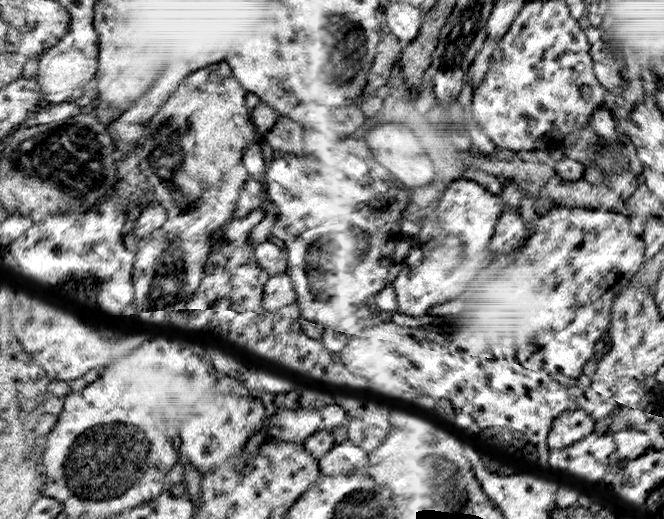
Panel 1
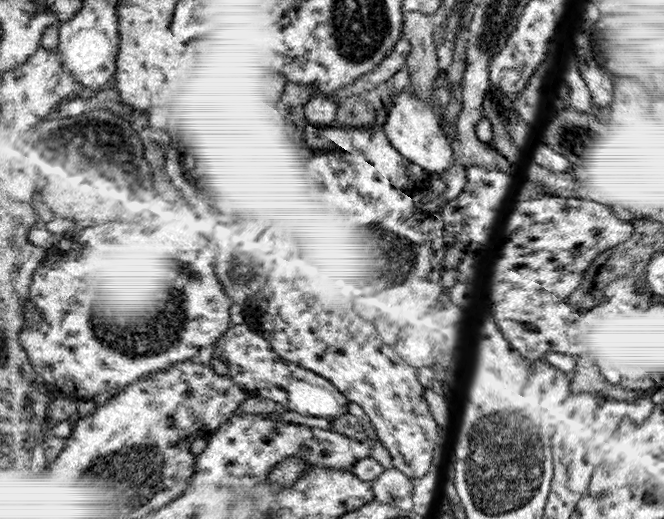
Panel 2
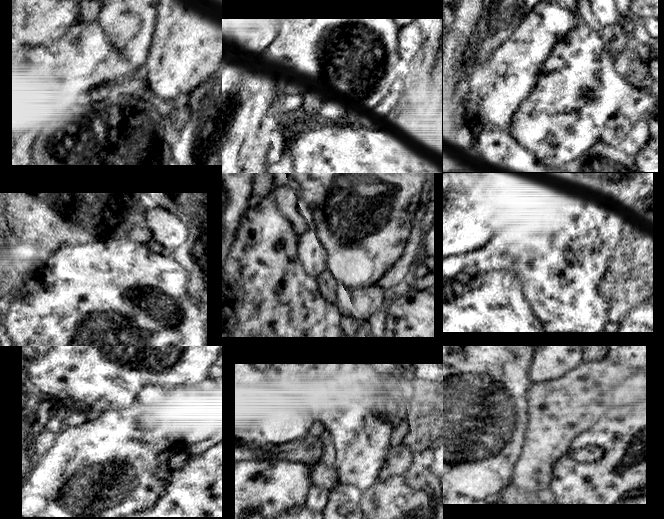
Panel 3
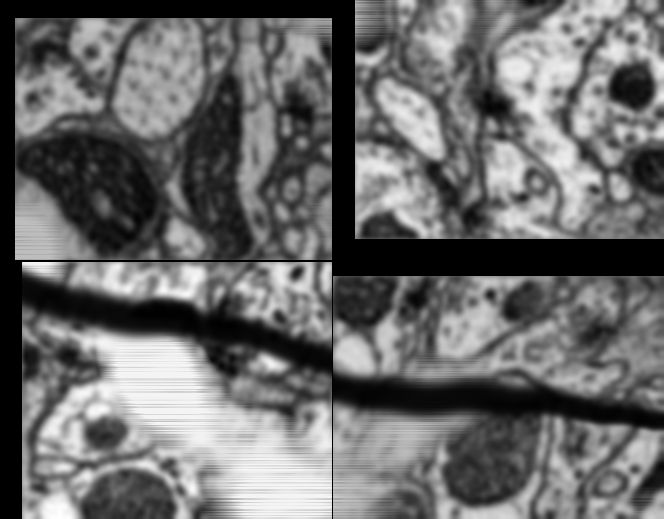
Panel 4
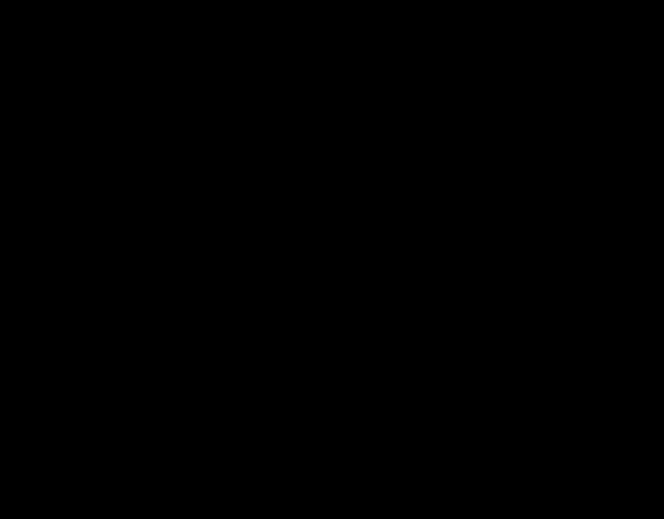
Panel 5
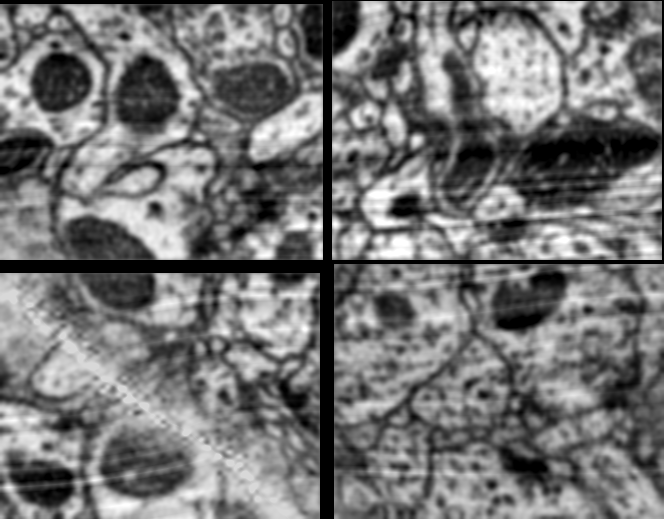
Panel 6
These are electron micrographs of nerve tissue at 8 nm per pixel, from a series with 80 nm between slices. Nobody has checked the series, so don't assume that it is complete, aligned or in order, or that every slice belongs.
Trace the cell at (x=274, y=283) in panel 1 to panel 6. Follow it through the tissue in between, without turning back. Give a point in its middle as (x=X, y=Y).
(x=353, y=240)

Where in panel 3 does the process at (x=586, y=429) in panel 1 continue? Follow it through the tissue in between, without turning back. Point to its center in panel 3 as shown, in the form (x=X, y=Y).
(x=559, y=353)

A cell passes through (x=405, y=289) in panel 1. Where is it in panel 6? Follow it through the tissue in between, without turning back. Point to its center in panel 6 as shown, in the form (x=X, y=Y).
(x=151, y=252)

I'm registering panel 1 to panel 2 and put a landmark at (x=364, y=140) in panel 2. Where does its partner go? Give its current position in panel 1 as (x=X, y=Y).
(x=346, y=150)

